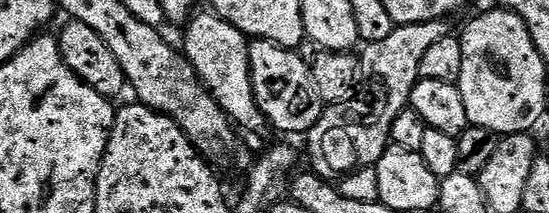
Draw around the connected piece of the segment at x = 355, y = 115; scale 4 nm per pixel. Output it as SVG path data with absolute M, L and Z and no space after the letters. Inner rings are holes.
M442 19L399 25L393 28L387 39L365 45L360 54L361 76L359 92L350 101L326 107L315 127L307 134L309 140L309 161L314 170L326 179L340 179L362 167L376 166L377 161L390 148L391 123L395 115L409 103L409 96L415 83L421 77L419 63L431 43L450 36L450 22Z

